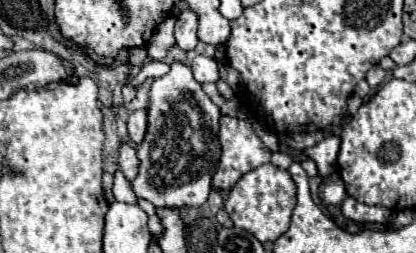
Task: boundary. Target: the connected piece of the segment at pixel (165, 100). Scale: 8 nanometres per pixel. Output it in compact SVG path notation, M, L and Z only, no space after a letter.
M172 63L168 75L154 79L148 105L148 133L138 149L140 167L138 175L132 181L132 191L136 193L136 197L150 201L154 207L168 207L168 209L204 205L212 189L210 183L214 169L218 167L218 153L220 153L218 121L220 121L220 109L202 91L202 85L194 81L192 69L186 67L184 63Z

